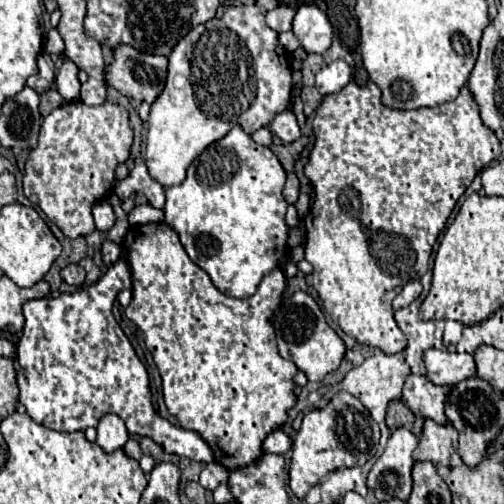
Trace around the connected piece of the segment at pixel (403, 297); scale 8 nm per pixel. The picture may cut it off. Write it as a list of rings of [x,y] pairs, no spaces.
[[[416,280],[408,282],[408,284],[402,288],[402,292],[394,298],[392,308],[398,310],[398,308],[402,308],[402,306],[408,306],[410,302],[414,302],[414,300],[420,296],[420,292],[422,292],[422,284],[420,284],[420,282],[416,282]]]

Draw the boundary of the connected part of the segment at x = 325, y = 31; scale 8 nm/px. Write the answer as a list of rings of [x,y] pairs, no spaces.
[[[300,6],[292,22],[292,32],[302,48],[314,54],[324,54],[330,48],[334,34],[328,16],[318,6]]]

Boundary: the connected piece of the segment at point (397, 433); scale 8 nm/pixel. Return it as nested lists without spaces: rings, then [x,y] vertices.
[[[396,428],[386,444],[386,450],[376,460],[368,474],[368,486],[376,492],[376,498],[392,500],[400,498],[406,500],[412,490],[412,478],[410,470],[414,464],[412,452],[418,444],[418,438],[406,430]]]

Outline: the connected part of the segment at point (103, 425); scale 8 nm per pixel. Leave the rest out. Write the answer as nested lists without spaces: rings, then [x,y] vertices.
[[[104,414],[98,424],[98,438],[96,442],[106,450],[114,452],[116,448],[122,448],[124,442],[128,440],[128,430],[120,416],[116,414]]]

